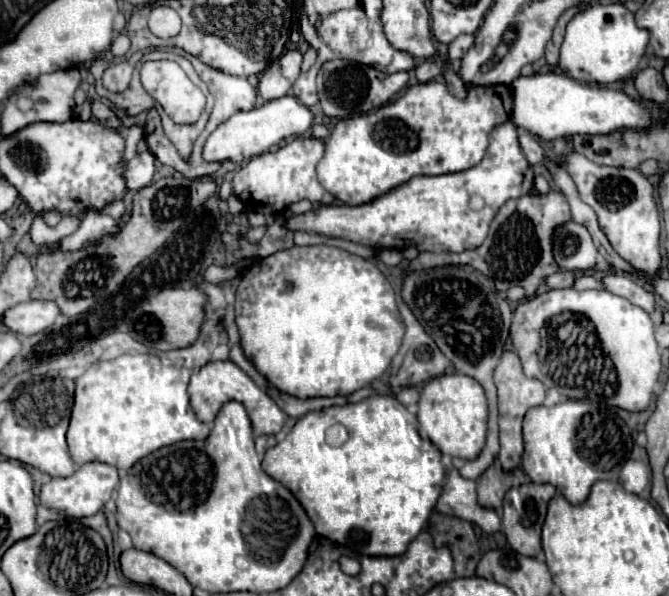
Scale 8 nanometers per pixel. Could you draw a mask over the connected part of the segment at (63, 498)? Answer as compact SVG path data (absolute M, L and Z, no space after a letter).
M89 462L67 478L51 478L47 484L43 484L41 494L39 494L39 502L45 508L63 512L65 516L71 516L71 518L93 516L105 506L105 502L111 498L117 484L119 484L117 468L103 464L103 462Z

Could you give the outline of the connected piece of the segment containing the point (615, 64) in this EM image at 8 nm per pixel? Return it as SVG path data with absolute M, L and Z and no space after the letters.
M591 4L585 10L577 12L565 32L561 46L559 68L573 80L595 82L595 84L613 84L627 78L645 54L649 42L649 30L635 24L635 14L629 12L623 4Z

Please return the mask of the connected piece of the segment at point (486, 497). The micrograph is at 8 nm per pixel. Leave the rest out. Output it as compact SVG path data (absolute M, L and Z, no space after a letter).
M495 460L491 468L483 472L483 476L477 480L477 502L483 508L493 508L495 512L501 512L501 502L505 492L511 488L511 474L505 474Z

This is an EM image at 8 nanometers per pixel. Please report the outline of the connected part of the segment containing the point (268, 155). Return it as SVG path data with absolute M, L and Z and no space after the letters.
M295 138L293 142L281 146L279 150L259 154L251 158L239 172L235 172L231 184L233 194L243 202L249 212L261 214L281 214L289 204L299 200L317 202L321 206L329 206L335 202L335 196L329 194L317 180L315 166L325 152L323 140L317 138Z

